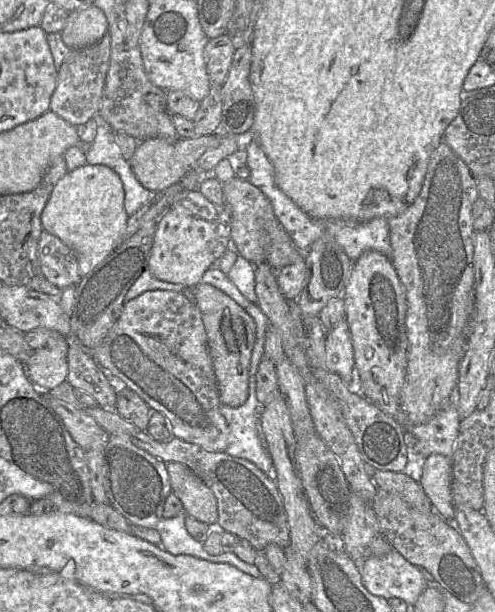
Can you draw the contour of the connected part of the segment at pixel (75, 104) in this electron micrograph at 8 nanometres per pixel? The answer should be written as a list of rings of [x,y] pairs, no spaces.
[[[108,33],[91,47],[72,50],[59,68],[57,86],[50,101],[50,110],[75,127],[98,114],[110,55],[111,39]]]

